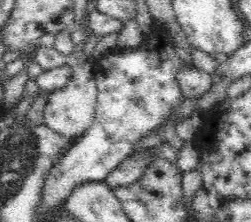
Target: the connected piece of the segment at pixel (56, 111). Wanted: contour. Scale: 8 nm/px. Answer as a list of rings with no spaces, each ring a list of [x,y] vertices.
[[[85,60],[82,64],[73,67],[72,70],[74,71],[74,77],[70,79],[70,83],[64,89],[49,92],[45,102],[42,104],[43,125],[67,138],[80,137],[87,131],[92,125],[97,102],[97,83],[95,82],[92,62]]]

